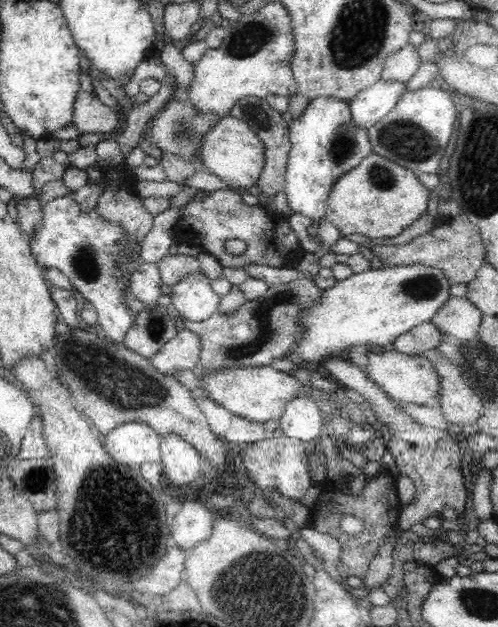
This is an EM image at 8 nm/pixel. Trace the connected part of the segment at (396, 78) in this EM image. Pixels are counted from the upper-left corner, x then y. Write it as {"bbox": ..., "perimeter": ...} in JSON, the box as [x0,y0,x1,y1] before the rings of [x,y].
{"bbox":[380,43,419,84],"perimeter":[[[408,43],[402,50],[387,57],[380,80],[405,84],[414,76],[419,67],[418,49]]]}

